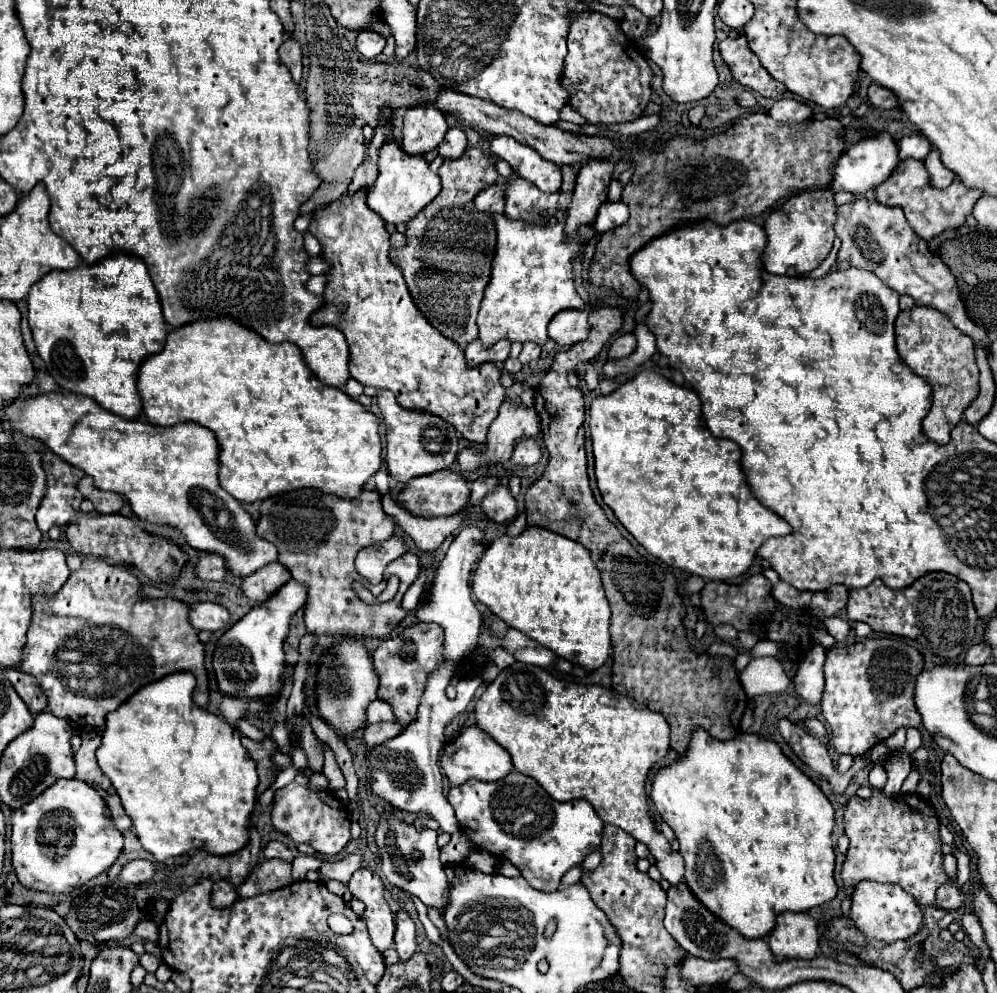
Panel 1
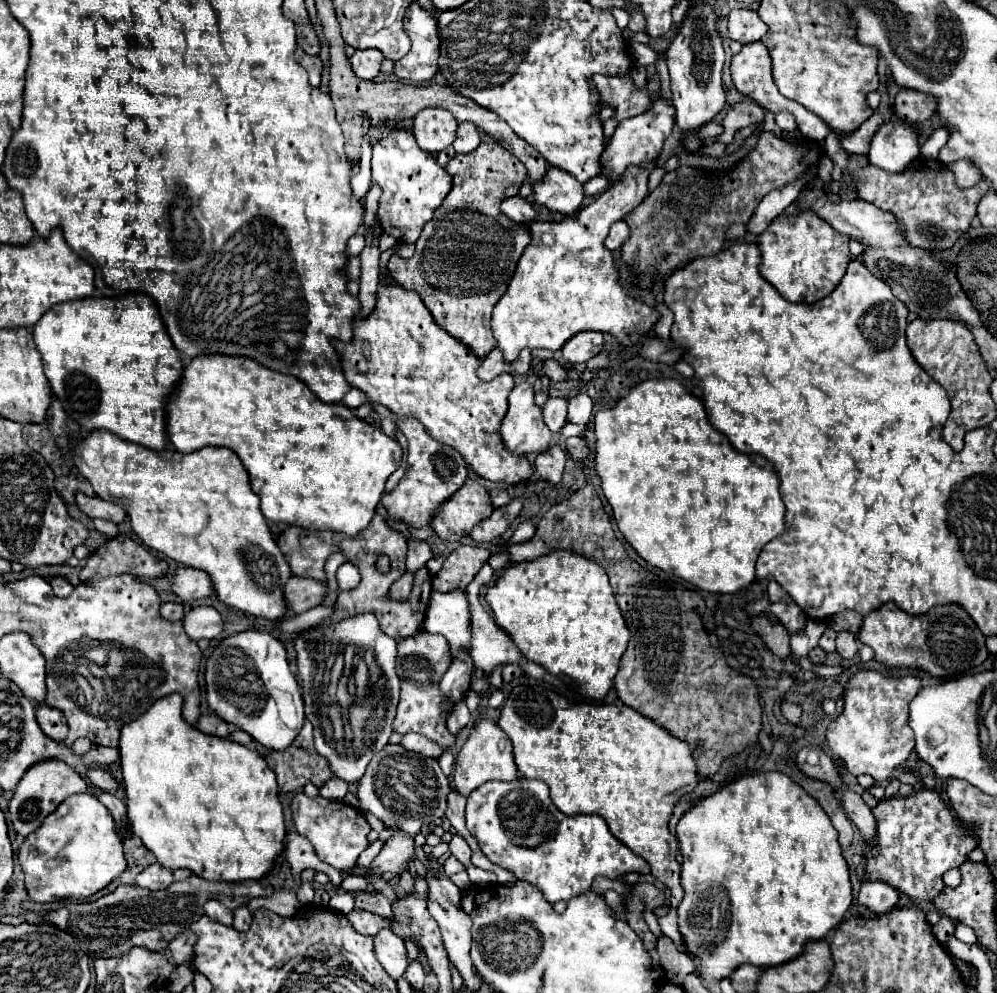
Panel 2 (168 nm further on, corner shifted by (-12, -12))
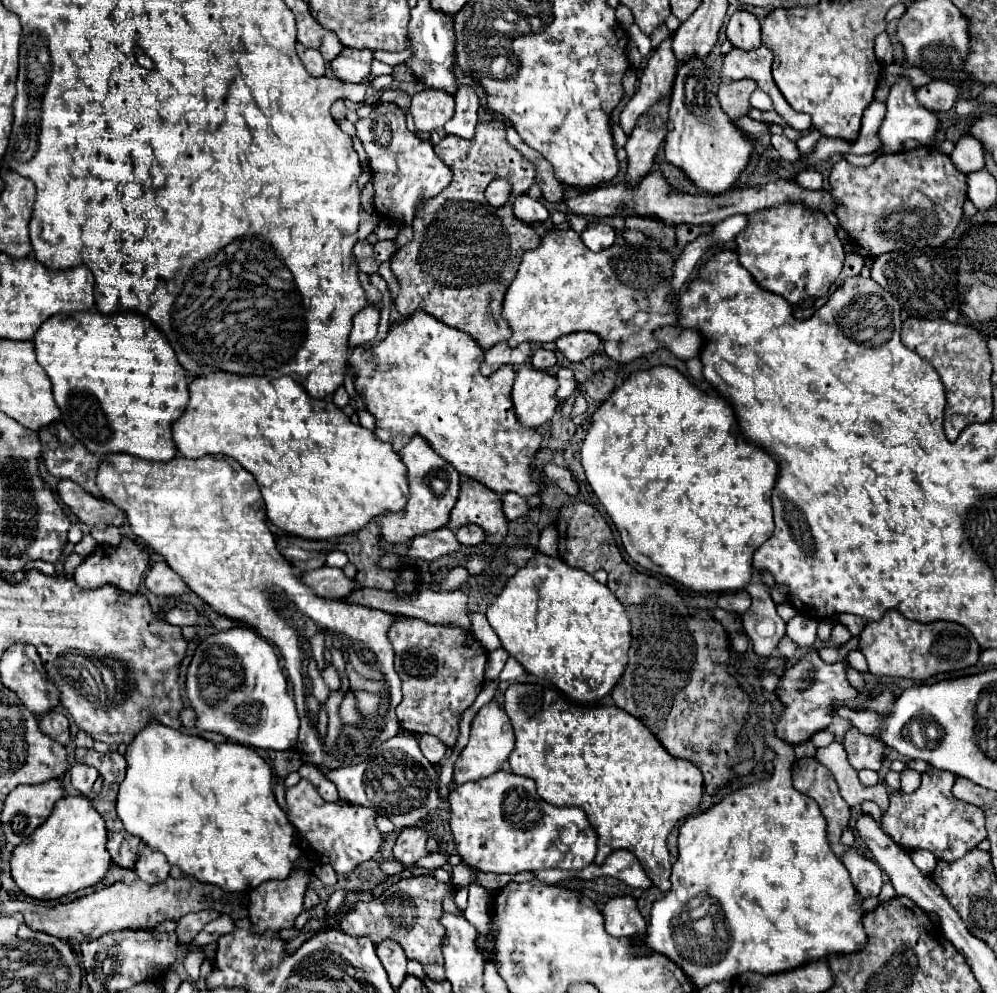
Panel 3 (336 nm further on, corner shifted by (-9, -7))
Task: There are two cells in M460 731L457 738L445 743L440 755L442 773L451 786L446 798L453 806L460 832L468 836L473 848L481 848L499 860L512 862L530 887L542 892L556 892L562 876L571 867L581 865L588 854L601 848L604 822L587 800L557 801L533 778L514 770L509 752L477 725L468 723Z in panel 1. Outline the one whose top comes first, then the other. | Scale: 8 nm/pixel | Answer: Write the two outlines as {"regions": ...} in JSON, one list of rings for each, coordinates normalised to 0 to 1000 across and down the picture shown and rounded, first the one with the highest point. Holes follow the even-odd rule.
{"regions":[[[[469,728],[461,736],[458,743],[446,748],[441,760],[443,778],[450,785],[452,794],[462,792],[467,785],[472,784],[482,785],[482,788],[498,788],[515,776],[511,757],[494,746],[485,735],[480,734],[474,728]]],[[[516,775],[498,788],[467,785],[466,790],[454,793],[447,802],[456,817],[461,838],[473,848],[473,853],[491,858],[501,866],[514,868],[523,878],[532,893],[544,898],[558,898],[563,884],[573,873],[583,871],[587,863],[604,851],[606,828],[587,805],[562,808],[553,804],[532,781]]]]}

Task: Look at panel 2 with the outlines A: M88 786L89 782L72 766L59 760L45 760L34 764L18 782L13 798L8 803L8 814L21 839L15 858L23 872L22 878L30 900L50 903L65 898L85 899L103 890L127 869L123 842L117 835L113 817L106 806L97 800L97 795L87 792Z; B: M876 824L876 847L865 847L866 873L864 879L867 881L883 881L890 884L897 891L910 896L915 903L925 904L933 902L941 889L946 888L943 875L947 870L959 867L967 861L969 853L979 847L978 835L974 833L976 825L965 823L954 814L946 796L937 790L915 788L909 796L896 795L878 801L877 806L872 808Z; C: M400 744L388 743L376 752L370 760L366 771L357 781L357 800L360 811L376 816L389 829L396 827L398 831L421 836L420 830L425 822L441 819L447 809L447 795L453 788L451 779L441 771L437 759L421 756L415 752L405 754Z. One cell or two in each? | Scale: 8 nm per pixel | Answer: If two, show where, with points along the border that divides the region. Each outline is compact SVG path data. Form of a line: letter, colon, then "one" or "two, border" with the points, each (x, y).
A: two, border (86, 792), (77, 793), (66, 798), (34, 831), (28, 833), (21, 840)
B: one
C: one

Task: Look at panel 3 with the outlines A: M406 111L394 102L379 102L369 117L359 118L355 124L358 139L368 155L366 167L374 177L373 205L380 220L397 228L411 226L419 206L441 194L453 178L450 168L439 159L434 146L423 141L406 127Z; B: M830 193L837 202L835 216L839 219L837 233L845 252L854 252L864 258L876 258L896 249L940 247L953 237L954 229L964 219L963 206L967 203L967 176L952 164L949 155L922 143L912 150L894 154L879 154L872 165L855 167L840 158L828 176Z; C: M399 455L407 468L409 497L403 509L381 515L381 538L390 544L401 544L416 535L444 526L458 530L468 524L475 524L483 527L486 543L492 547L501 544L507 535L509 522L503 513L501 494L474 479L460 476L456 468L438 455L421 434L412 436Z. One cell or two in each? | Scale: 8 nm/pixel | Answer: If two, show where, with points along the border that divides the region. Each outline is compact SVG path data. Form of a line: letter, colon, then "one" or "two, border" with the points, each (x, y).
A: one
B: one
C: two, border (462, 477), (459, 483), (458, 495), (449, 513), (446, 525)

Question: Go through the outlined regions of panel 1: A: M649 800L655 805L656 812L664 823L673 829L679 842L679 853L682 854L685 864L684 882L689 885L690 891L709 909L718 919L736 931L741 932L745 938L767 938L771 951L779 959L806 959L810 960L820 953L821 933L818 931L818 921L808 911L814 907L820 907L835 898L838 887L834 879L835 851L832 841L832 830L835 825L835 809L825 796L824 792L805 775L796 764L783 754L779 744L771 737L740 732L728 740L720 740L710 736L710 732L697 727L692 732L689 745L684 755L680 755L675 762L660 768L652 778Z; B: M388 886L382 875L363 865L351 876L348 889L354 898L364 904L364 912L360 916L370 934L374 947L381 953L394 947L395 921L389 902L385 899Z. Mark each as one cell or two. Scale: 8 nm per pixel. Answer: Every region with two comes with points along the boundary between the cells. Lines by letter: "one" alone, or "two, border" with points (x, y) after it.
A: two, border (807, 911), (780, 911), (775, 916), (774, 925), (767, 937)
B: one

